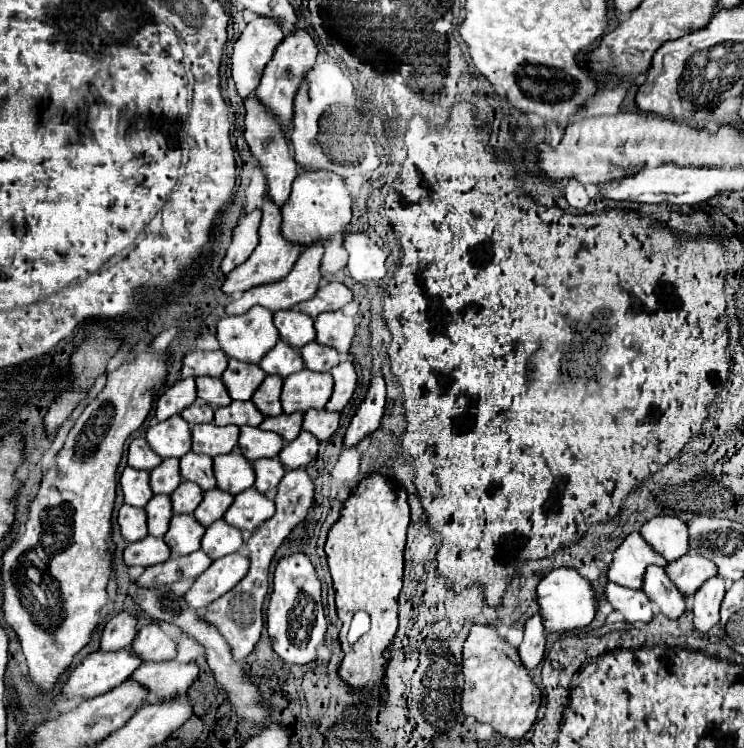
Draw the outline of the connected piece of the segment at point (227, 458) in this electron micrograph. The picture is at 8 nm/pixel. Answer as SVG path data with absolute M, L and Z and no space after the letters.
M229 453L213 457L213 471L217 479L217 487L231 495L237 495L255 483L255 471L251 461L247 461L241 453Z

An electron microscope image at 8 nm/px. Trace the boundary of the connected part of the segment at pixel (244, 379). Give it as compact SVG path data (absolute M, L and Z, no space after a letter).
M229 359L229 367L221 375L221 381L225 383L231 399L245 401L245 399L251 399L251 395L257 391L257 387L265 377L267 375L257 365Z

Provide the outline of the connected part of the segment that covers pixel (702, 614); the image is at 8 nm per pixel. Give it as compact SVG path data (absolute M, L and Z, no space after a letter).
M717 575L707 579L697 593L693 595L693 613L695 613L695 627L699 631L709 631L715 623L719 623L719 607L725 595L723 579Z

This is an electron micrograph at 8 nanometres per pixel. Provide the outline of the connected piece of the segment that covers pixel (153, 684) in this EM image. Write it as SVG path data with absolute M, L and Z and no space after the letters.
M147 661L135 673L133 679L141 679L153 695L149 695L149 703L157 699L171 699L173 695L185 695L195 677L199 675L197 663L179 663L171 661Z

